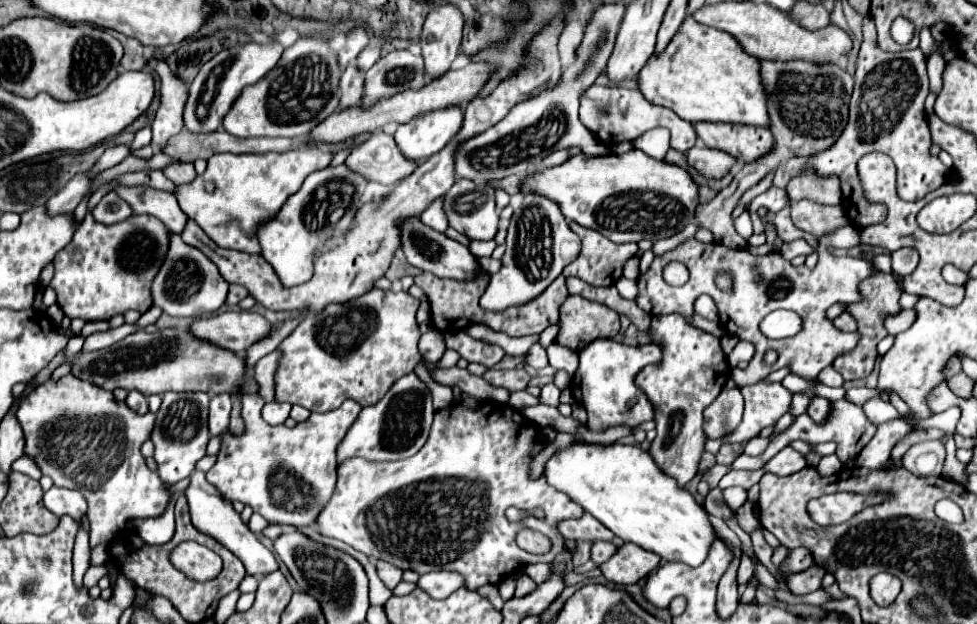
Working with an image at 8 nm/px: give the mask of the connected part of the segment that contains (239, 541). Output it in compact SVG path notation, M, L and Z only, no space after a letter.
M193 471L191 485L187 487L185 497L189 501L193 525L201 533L207 533L209 537L215 537L217 543L225 545L225 549L229 549L233 555L237 555L241 559L241 563L245 565L245 569L247 569L249 575L263 577L263 575L273 573L277 569L277 561L275 561L273 553L269 549L265 549L263 543L251 533L251 529L243 523L241 515L233 509L233 505L229 501L225 501L225 497L221 497L221 493L217 493L217 487L209 485L209 481L205 479L205 473Z

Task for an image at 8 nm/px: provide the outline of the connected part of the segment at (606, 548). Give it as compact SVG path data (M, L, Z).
M597 541L597 543L593 543L593 547L591 547L591 561L593 561L595 565L601 565L601 563L607 561L615 551L617 551L617 547L615 547L613 543Z

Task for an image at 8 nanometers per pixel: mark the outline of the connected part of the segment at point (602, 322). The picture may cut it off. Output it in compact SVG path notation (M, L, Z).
M567 297L559 317L561 331L557 343L567 349L581 351L595 339L613 339L619 329L619 313L583 297Z

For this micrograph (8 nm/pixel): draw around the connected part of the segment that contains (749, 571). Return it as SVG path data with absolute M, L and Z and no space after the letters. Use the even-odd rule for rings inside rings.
M743 555L743 557L741 557L739 571L737 571L737 583L739 583L739 585L745 585L751 577L753 577L753 561L751 561L747 555Z

